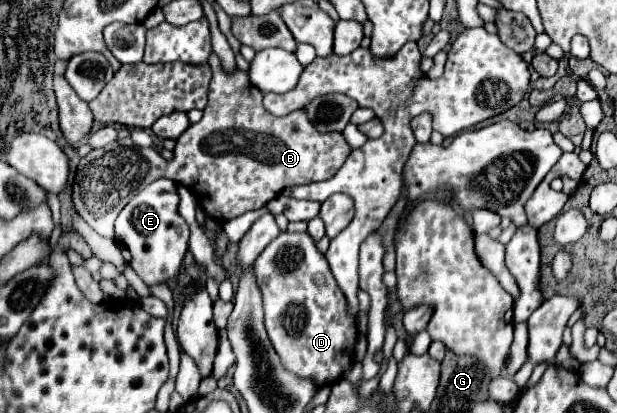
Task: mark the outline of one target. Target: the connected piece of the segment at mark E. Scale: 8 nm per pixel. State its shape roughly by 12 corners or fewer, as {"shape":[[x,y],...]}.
{"shape":[[156,179],[116,219],[116,243],[146,285],[188,251],[178,185]]}

